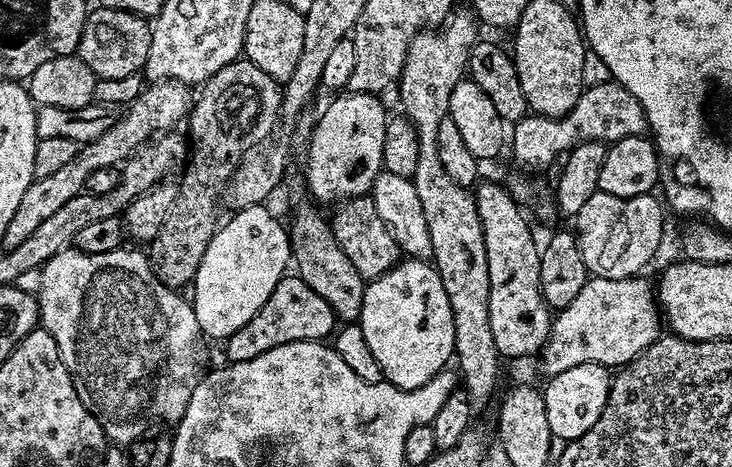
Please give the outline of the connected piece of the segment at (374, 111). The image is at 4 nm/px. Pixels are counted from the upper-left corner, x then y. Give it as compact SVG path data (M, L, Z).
M348 92L337 96L340 97L318 116L306 145L308 169L304 176L308 179L308 192L313 196L309 197L321 205L335 205L371 193L376 175L384 167L383 138L390 116L380 105L381 97L370 92Z

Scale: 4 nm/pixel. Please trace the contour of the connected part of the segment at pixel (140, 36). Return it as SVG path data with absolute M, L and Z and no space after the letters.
M96 6L89 11L84 23L78 55L99 79L126 78L143 69L146 54L150 54L151 33L152 25L145 17L126 10Z

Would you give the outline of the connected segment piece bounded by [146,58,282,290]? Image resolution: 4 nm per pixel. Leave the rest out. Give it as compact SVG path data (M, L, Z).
M246 58L222 66L218 74L204 81L186 121L186 128L192 131L190 155L179 177L176 197L166 222L162 222L162 230L158 230L146 248L154 274L168 288L180 290L195 280L202 254L206 254L206 246L218 227L216 211L236 167L249 152L265 143L263 140L271 134L279 116L282 116L281 85Z

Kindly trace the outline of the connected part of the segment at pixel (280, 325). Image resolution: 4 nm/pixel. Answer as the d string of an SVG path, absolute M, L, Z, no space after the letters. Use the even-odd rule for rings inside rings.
M285 274L278 286L274 286L274 294L266 298L266 306L262 306L262 310L258 310L258 314L254 314L254 318L242 326L242 330L228 337L227 359L231 362L246 362L250 358L258 358L258 354L266 354L266 350L274 350L274 346L303 340L323 341L333 335L337 324L334 310L330 310L330 302L326 302L322 294L314 294L314 290L306 286L299 274Z

